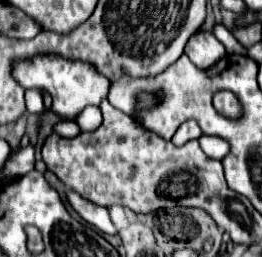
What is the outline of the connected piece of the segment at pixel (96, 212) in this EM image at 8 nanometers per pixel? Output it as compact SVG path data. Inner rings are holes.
M68 192L68 200L70 200L72 208L74 208L86 222L90 222L92 226L96 226L100 232L104 232L104 234L116 234L116 232L118 232L116 226L114 226L112 220L110 220L108 208L96 206L96 204L84 200L84 198L82 198L80 194L76 194L76 192Z

